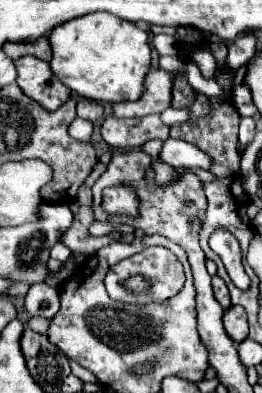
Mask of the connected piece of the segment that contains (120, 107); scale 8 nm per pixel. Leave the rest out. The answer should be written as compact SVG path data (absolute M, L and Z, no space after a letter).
M162 68L152 70L146 76L146 92L136 102L114 104L114 116L118 118L136 118L148 114L160 114L170 106L174 74Z

